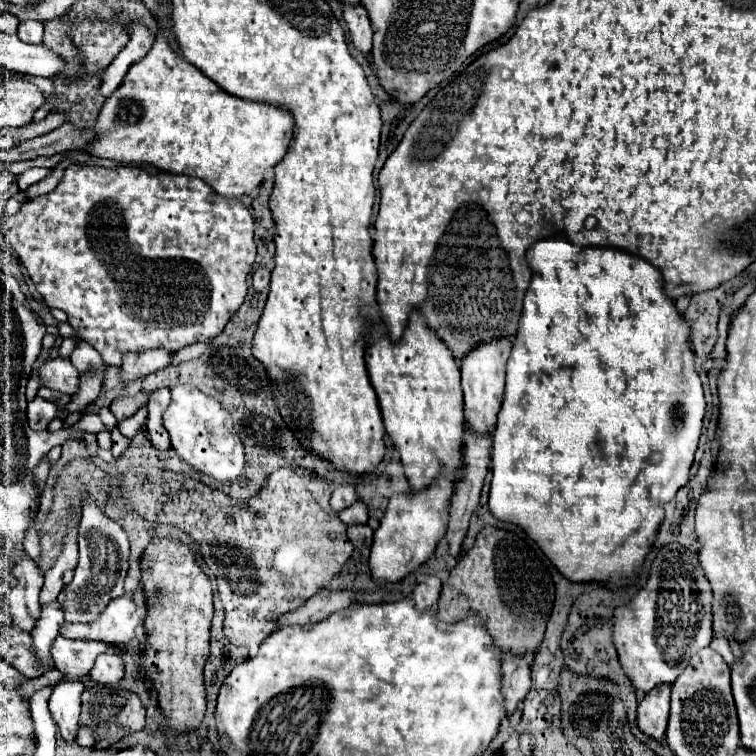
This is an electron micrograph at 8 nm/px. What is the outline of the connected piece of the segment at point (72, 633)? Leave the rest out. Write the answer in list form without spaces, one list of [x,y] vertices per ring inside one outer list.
[[[124,594],[118,600],[110,600],[94,624],[64,624],[60,634],[74,640],[96,640],[108,646],[120,646],[134,638],[136,628],[136,604],[128,594]]]

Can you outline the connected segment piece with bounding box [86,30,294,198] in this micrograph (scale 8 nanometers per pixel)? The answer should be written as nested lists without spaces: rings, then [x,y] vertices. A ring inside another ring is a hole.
[[[158,30],[156,34],[156,42],[152,46],[152,50],[138,62],[134,62],[130,66],[130,70],[126,72],[120,88],[110,96],[106,98],[100,114],[98,114],[98,120],[94,124],[94,140],[92,144],[86,148],[86,152],[90,156],[98,156],[98,158],[108,158],[108,160],[114,160],[122,166],[154,166],[162,172],[168,172],[168,174],[184,174],[184,176],[194,176],[194,178],[200,178],[204,180],[218,196],[226,196],[226,198],[240,198],[244,194],[256,194],[256,190],[260,188],[262,180],[264,180],[264,172],[274,168],[286,154],[288,150],[288,144],[292,140],[292,126],[294,126],[294,120],[290,116],[290,112],[286,112],[284,108],[276,108],[276,106],[270,106],[270,104],[260,104],[260,102],[248,102],[248,100],[242,100],[242,98],[236,98],[236,96],[230,96],[228,92],[224,92],[216,82],[212,82],[208,76],[204,76],[196,66],[192,66],[188,60],[184,60],[182,56],[178,56],[162,30]]]

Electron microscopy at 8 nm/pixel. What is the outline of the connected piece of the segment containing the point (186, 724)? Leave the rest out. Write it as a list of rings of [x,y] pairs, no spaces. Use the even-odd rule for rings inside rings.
[[[154,538],[142,554],[142,578],[140,586],[146,598],[146,644],[142,656],[138,658],[138,676],[150,682],[150,688],[158,694],[158,706],[166,716],[168,728],[176,734],[186,734],[196,730],[204,718],[206,710],[206,690],[204,690],[204,664],[210,656],[210,622],[212,622],[212,582],[196,564],[188,546],[176,540]]]

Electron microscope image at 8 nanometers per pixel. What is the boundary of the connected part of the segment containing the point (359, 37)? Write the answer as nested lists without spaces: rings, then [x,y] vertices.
[[[360,4],[356,8],[344,8],[344,20],[348,26],[348,34],[352,38],[354,48],[364,56],[370,58],[372,50],[372,28],[366,14],[366,8]]]

